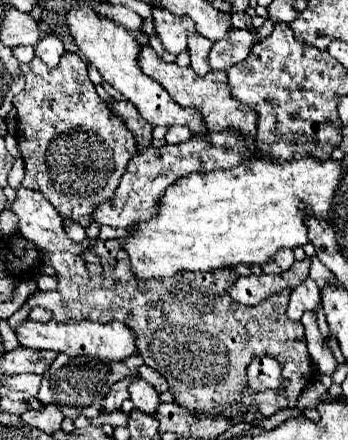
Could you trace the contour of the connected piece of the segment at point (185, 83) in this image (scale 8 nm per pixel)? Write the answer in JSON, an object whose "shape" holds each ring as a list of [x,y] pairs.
{"shape":[[[142,45],[140,57],[138,57],[138,67],[148,77],[158,81],[180,107],[198,109],[208,131],[224,131],[226,127],[234,127],[236,131],[246,135],[248,143],[250,143],[250,139],[254,139],[254,135],[256,135],[256,113],[250,111],[250,107],[242,105],[240,101],[232,99],[230,89],[226,85],[226,73],[224,71],[210,71],[210,75],[198,77],[192,71],[192,67],[178,67],[176,63],[162,61],[150,45]]]}

